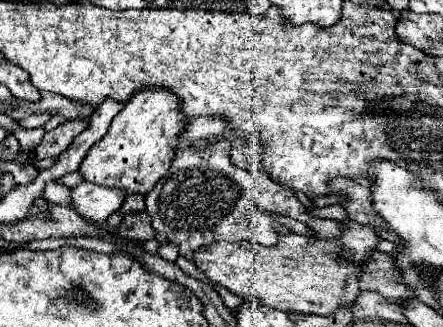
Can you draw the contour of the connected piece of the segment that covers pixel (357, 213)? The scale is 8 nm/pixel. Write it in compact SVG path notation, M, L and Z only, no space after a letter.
M340 178L340 180L332 180L330 184L332 190L342 190L342 194L346 196L344 208L348 210L350 220L362 224L362 226L372 226L376 228L376 232L380 232L380 238L390 240L394 244L400 244L402 238L392 232L388 228L388 224L384 222L384 218L380 218L372 206L372 192L368 186L354 182L352 178Z

